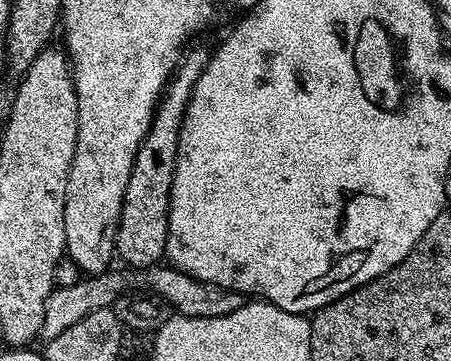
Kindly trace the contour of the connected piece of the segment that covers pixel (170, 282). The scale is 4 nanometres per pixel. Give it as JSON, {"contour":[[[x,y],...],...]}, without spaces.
{"contour":[[[168,264],[121,270],[113,268],[101,274],[81,278],[79,279],[81,281],[73,284],[54,287],[44,309],[42,337],[48,341],[59,336],[63,330],[77,324],[91,312],[112,307],[118,298],[131,291],[155,294],[164,299],[176,313],[192,318],[214,318],[215,316],[230,315],[231,312],[245,306],[247,301],[246,295],[237,290],[219,289],[215,285],[195,281],[194,278]]]}

